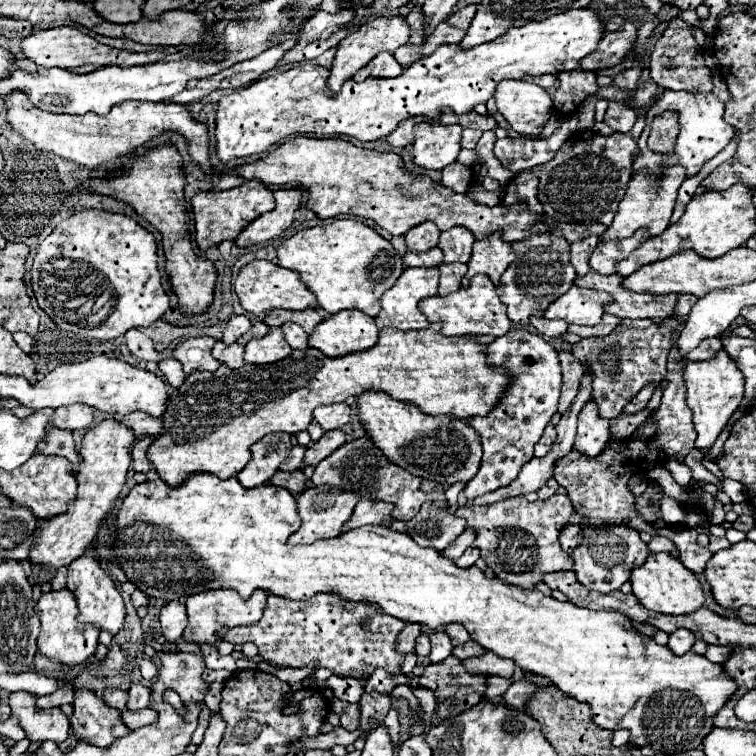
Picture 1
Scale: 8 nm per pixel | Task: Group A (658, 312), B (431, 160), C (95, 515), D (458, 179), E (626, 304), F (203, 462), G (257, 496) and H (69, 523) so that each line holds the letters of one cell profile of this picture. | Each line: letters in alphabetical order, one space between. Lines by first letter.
A E
B
C H
D
F
G

